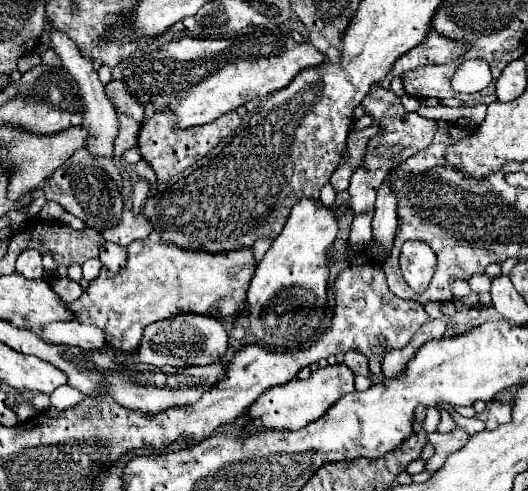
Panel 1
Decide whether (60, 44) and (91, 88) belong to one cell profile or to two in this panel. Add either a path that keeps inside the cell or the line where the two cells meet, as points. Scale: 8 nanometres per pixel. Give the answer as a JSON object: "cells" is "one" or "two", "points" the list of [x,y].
{"cells":"one","points":[[74,67]]}

